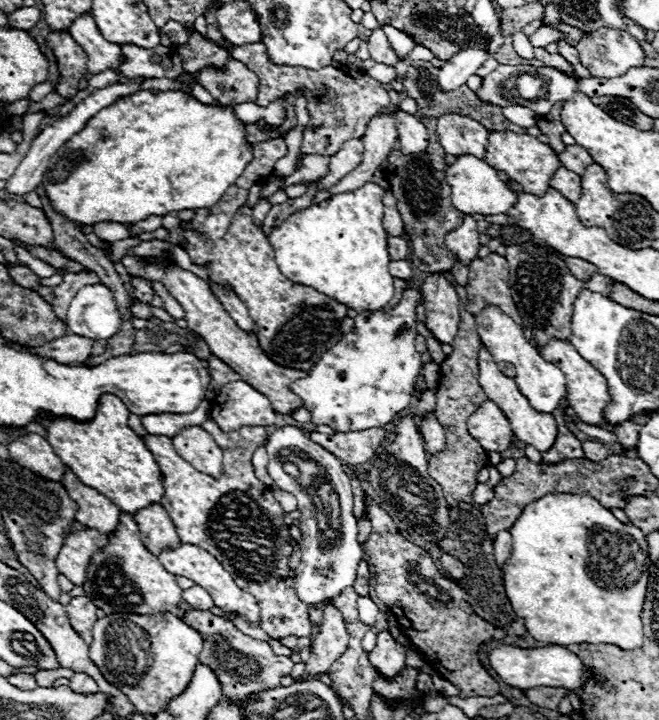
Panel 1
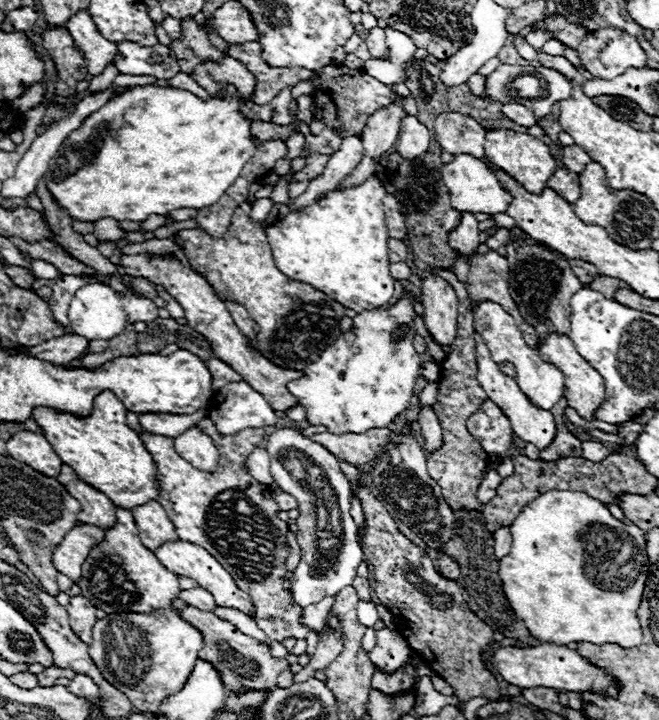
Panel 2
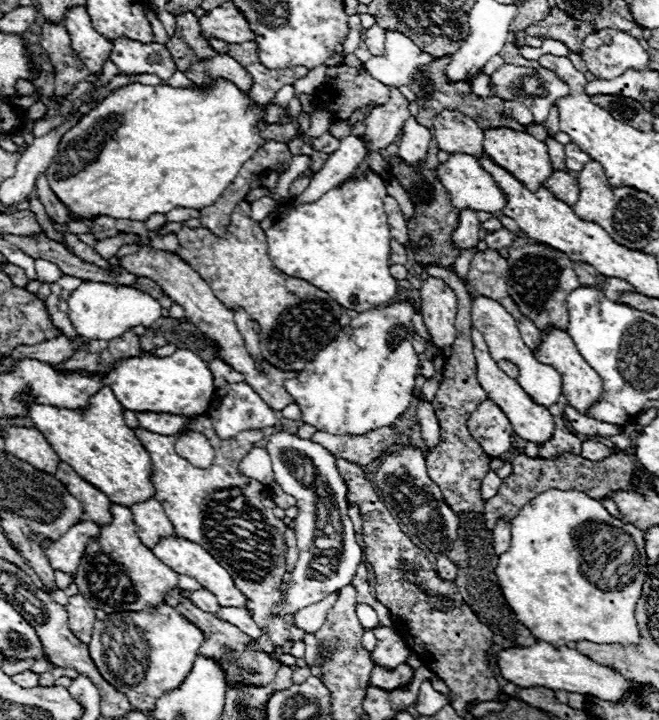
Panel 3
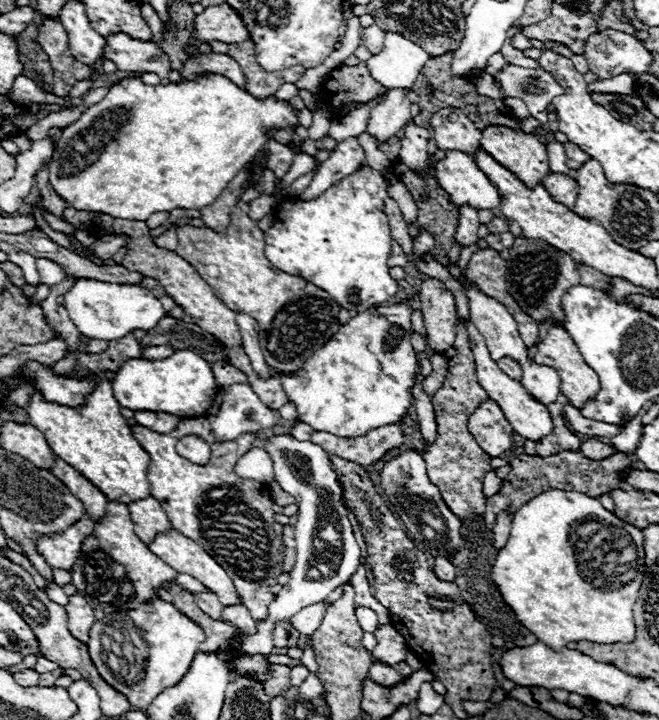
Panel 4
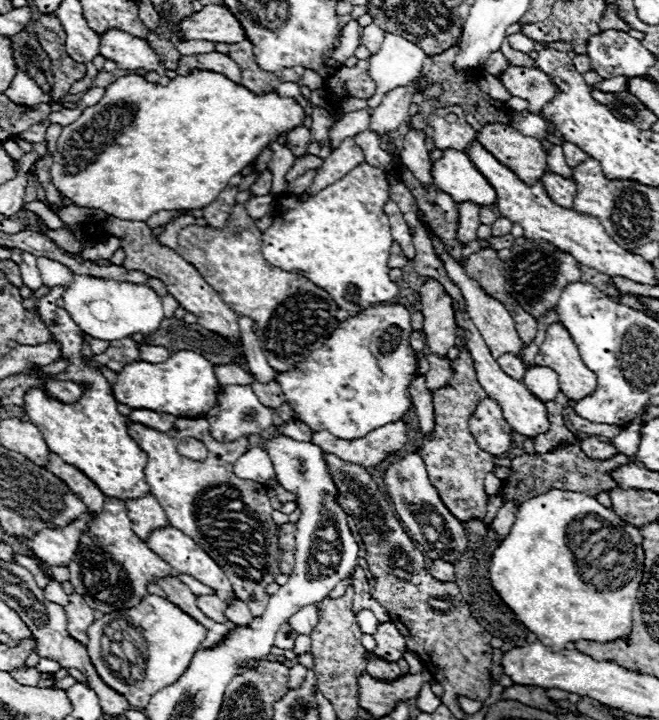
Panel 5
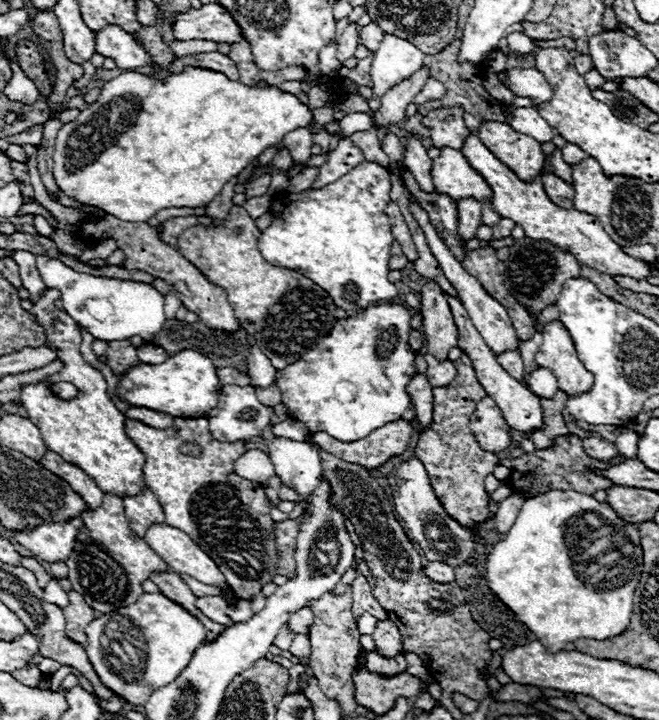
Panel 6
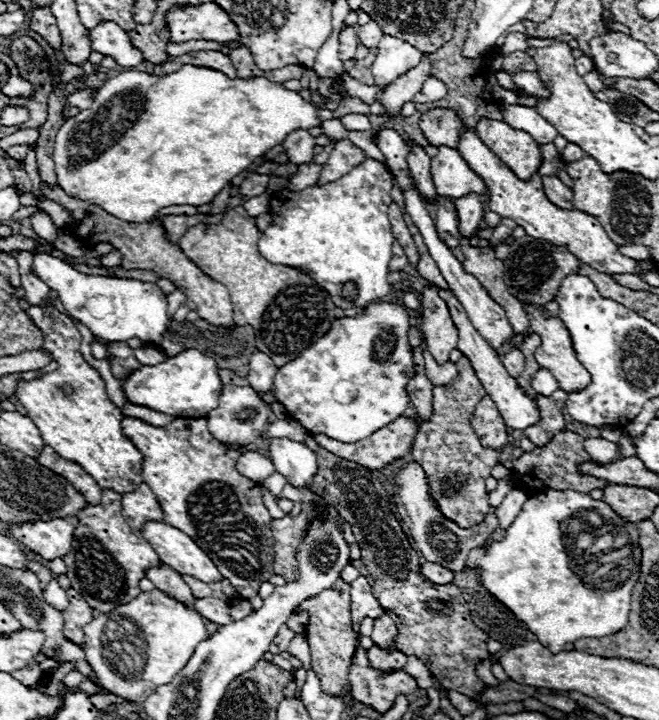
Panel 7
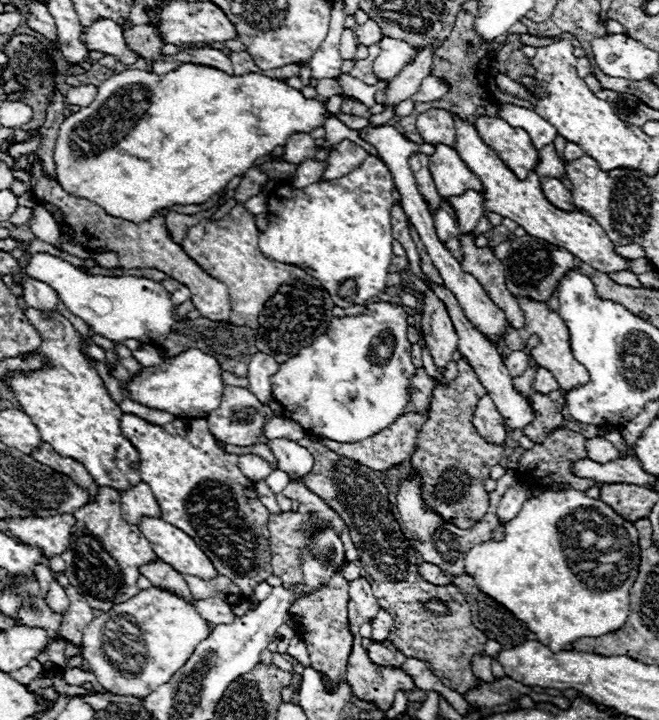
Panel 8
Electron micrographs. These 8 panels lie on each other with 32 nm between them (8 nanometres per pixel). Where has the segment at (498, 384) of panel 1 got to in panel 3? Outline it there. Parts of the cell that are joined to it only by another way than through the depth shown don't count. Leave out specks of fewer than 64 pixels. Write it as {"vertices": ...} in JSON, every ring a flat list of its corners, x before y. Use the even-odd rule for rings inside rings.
{"vertices":[[472,328,470,334,472,334,472,344,474,344,474,354,476,354,476,370,478,370,478,382,480,382,480,386,484,386,488,398,490,398,492,402,496,402,496,404,502,408,502,412,506,414,506,418,510,420,514,432,516,432,520,438,530,440,530,442,542,446,542,444,552,436,552,432,554,432,552,414,548,412,548,408,536,404,536,402,522,390,522,386,520,386,514,378,506,376,506,374,498,368,498,364,490,358,490,352,488,352,488,346,486,346,482,334,480,334,476,328]]}

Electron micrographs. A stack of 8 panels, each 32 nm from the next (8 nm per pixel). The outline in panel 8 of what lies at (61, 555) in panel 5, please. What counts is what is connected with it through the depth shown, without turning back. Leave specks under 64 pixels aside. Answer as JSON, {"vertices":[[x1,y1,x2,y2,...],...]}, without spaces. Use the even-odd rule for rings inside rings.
{"vertices":[[58,514,46,518,6,518,6,526,16,538,24,538,24,542,40,546,44,550,44,556,50,558,52,554,62,554,68,548,74,518,72,514]]}

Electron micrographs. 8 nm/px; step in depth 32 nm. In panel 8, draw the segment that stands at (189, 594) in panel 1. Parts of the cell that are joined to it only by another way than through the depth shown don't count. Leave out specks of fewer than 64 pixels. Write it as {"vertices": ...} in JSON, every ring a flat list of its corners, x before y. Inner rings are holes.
{"vertices":[[204,598,204,600,196,600,194,602,196,610,200,610,202,618,206,622,210,622,212,626,220,624,220,622,232,622,234,618,234,612,232,612,232,606,218,600,218,598]]}

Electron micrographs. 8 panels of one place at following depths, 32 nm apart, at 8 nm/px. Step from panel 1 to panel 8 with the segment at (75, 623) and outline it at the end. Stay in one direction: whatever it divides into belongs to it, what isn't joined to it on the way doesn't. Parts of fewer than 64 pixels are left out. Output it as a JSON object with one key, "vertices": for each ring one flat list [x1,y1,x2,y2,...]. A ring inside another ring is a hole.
{"vertices":[[74,586,66,588,66,594,70,598,70,606,68,610,62,614,62,626,60,626,60,634,70,640,72,644,82,642,82,630,94,620,92,616,92,608,88,606,86,598,82,594,76,592]]}

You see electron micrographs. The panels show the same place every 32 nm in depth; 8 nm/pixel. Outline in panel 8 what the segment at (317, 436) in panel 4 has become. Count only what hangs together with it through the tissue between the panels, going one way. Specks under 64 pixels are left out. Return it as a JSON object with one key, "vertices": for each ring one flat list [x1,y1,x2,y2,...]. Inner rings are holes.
{"vertices":[[408,412,402,414,388,430,380,430,380,434,366,438,364,442,354,442,354,444,336,444,336,442,328,442,326,438,320,438,330,450,336,450,336,454,344,454,356,462,362,462,364,466,378,470,378,472,386,472,392,466,410,462,414,450,416,450,416,438,424,426,424,422,428,420,428,414,420,414,420,412]]}

